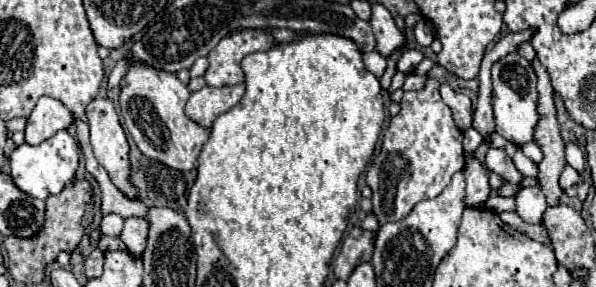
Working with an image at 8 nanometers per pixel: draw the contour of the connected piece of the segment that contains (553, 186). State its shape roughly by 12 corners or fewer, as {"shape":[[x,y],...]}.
{"shape":[[535,58],[539,114],[535,142],[545,158],[539,184],[549,206],[559,204],[565,144],[547,70]]}

